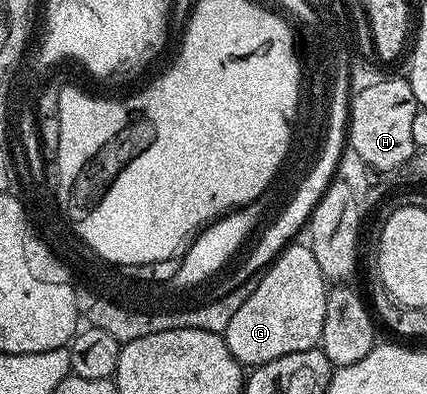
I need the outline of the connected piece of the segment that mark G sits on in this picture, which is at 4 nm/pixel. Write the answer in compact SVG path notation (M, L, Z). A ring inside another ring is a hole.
M298 242L284 247L283 251L272 260L267 270L259 276L258 287L254 293L239 306L238 313L234 314L222 333L230 353L245 368L260 367L266 361L286 357L286 353L309 351L319 344L330 287L322 269L318 269L318 261L314 261L314 253L303 242Z

